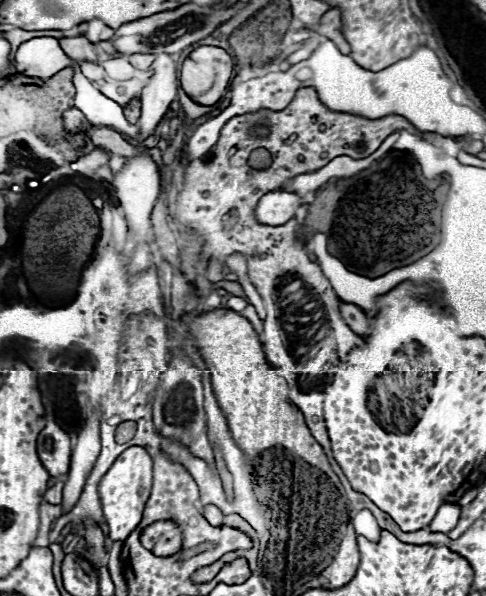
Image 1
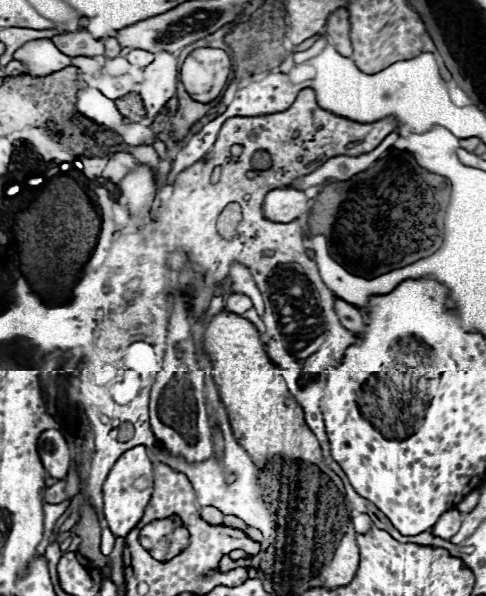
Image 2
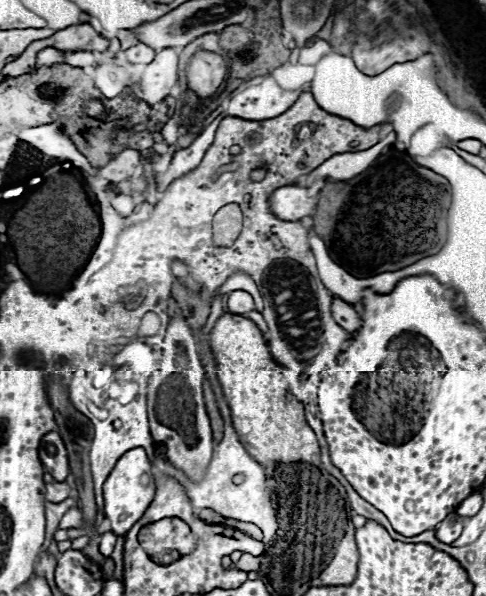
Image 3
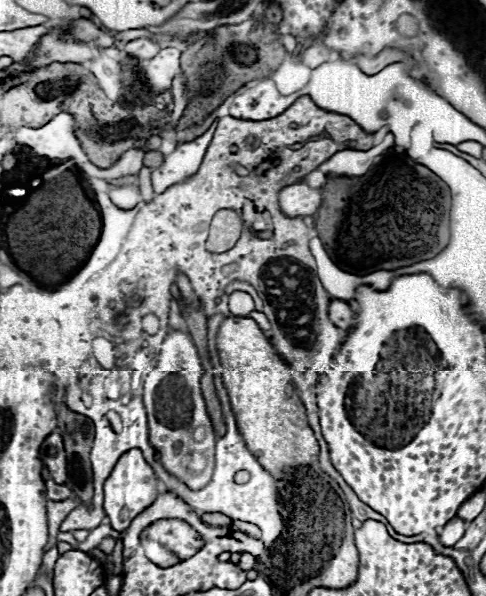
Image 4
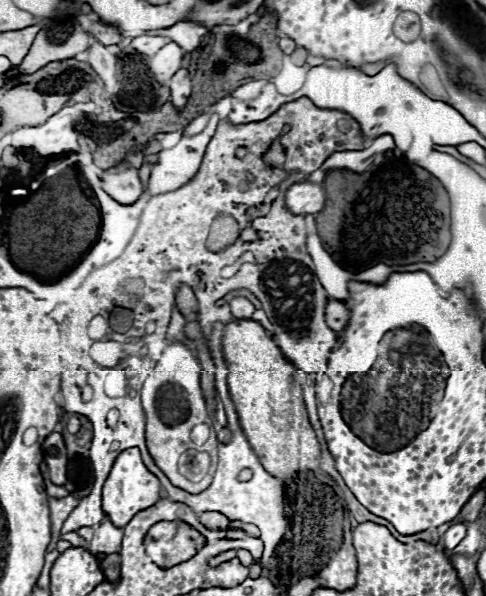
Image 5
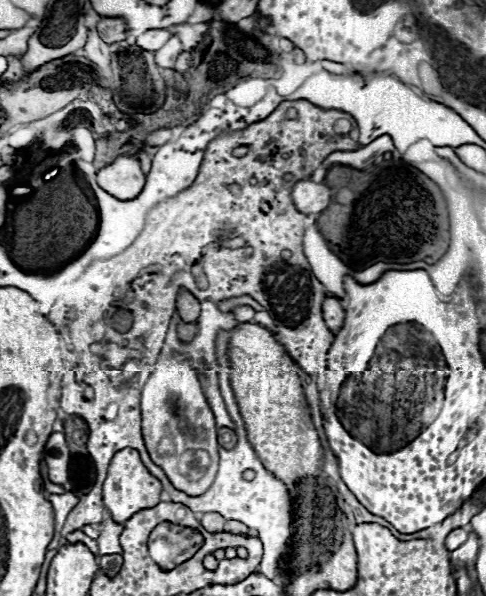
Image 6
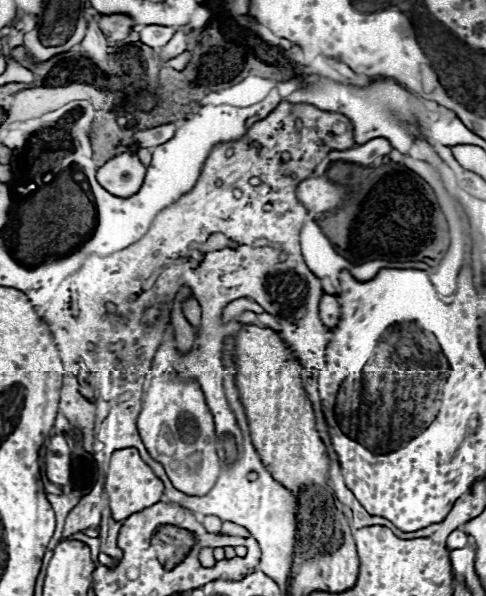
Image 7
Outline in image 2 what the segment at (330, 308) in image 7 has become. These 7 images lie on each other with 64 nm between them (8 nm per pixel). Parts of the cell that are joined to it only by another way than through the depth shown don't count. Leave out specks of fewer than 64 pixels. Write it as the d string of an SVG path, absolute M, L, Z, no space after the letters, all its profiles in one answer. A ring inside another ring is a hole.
M336 300L334 304L334 310L336 310L336 316L338 320L342 322L342 326L346 326L350 332L362 332L364 330L364 320L360 316L360 310L344 300Z

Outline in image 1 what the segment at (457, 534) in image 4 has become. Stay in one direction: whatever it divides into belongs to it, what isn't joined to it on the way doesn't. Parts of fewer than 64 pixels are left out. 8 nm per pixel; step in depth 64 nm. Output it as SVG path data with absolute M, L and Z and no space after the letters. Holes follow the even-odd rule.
M446 504L438 510L438 514L434 516L434 522L430 522L430 530L434 532L442 532L442 534L448 534L450 530L456 528L458 524L458 518L460 518L460 506L456 504Z

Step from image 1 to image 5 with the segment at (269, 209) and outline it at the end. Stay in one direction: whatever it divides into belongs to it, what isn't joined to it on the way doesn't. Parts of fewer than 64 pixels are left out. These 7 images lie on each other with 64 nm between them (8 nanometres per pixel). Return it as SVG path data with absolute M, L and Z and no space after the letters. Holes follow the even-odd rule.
M296 182L286 192L286 206L294 214L318 214L324 208L326 190L320 184Z

